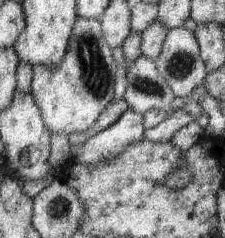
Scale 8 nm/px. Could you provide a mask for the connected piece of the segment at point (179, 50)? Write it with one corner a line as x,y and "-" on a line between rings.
184,26
168,30
163,42
163,49
154,62
156,63
157,71
160,71
163,79
165,79
167,85
173,90
176,97
187,99
195,88
203,85
207,75
196,37

